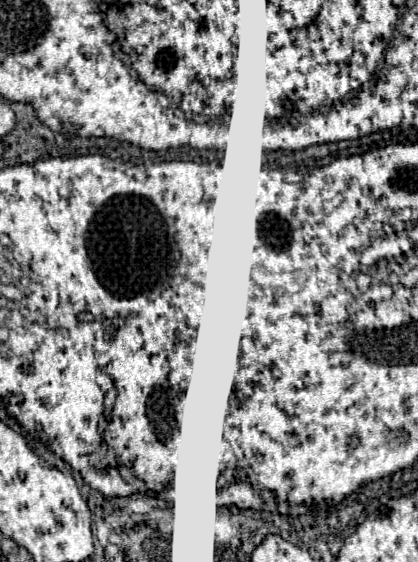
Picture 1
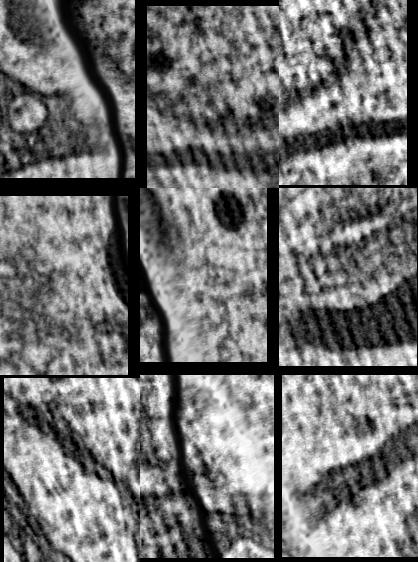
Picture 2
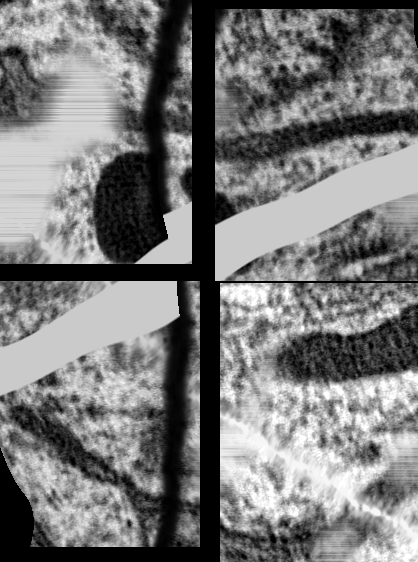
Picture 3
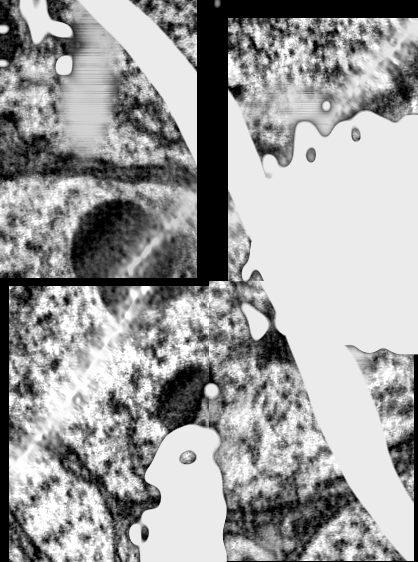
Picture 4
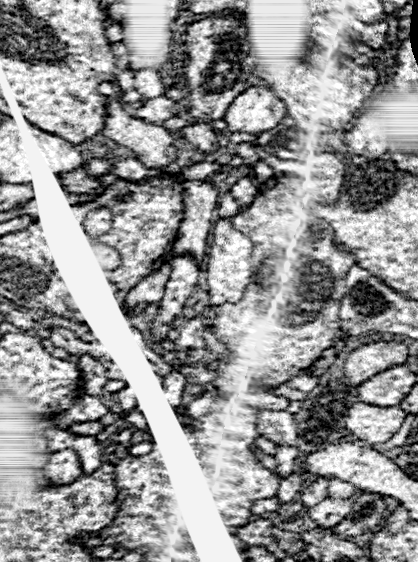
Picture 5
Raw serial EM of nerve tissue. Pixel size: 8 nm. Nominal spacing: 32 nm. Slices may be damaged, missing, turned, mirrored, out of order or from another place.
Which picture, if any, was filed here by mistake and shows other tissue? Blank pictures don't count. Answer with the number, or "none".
5

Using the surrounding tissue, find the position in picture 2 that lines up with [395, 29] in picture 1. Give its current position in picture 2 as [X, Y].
[356, 20]

